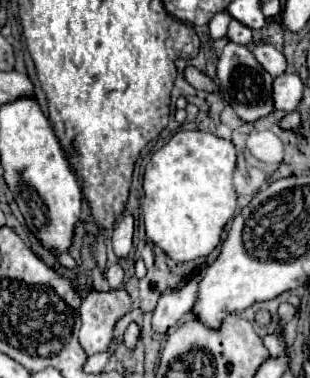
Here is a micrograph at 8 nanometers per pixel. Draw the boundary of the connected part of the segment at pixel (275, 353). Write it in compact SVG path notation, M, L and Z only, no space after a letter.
M267 334L267 336L263 338L263 342L265 342L265 348L271 352L273 358L279 358L279 356L287 354L287 348L283 348L283 344L281 344L273 334Z

